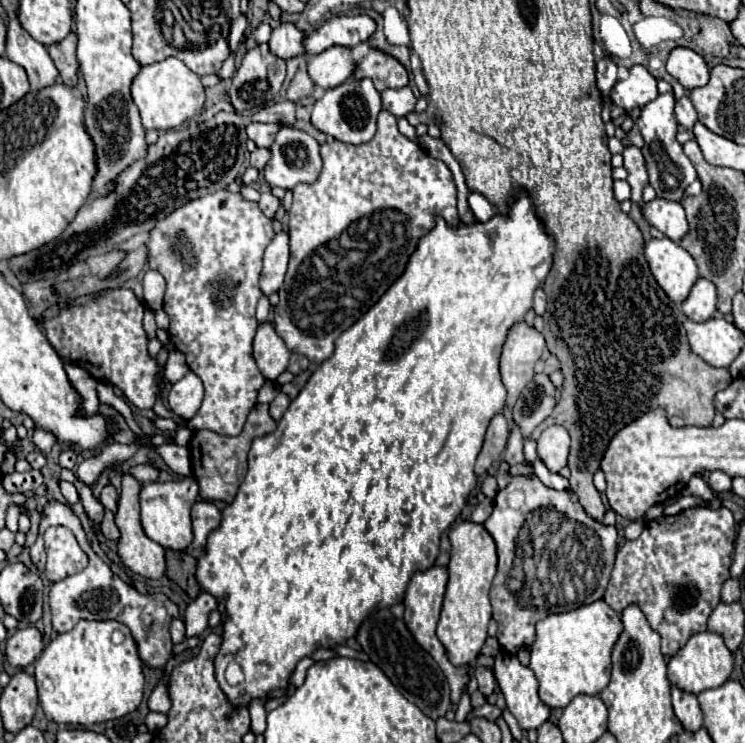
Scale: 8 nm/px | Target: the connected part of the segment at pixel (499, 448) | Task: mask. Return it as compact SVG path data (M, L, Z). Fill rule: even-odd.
M496 414L488 426L482 452L478 454L478 460L476 460L474 472L478 476L484 476L488 472L488 468L500 458L500 454L506 448L506 440L508 440L508 422L506 422L504 414Z

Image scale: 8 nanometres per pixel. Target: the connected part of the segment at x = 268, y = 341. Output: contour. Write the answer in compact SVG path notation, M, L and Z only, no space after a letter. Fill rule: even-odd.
M260 322L254 336L254 358L266 380L276 380L290 360L290 350L270 322Z

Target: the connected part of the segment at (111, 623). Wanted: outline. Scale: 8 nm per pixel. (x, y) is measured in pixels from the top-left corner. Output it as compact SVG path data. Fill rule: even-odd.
M80 620L72 630L58 634L34 666L40 706L46 718L56 724L90 726L116 720L136 710L142 702L144 674L136 642L130 630L116 620ZM114 630L124 632L122 644L110 640Z

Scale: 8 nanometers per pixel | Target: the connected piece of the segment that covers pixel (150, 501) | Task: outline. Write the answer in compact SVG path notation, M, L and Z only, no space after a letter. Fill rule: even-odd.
M194 478L174 480L174 482L150 482L144 484L140 492L142 504L142 526L148 538L158 542L162 548L184 552L192 544L192 506L198 498L198 484Z

